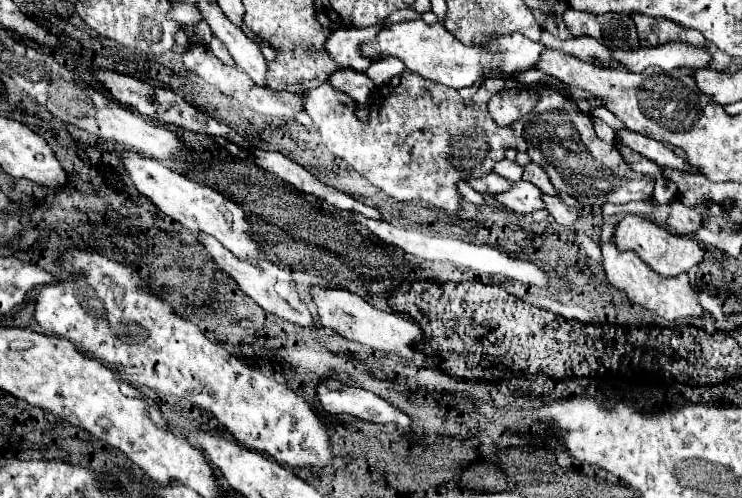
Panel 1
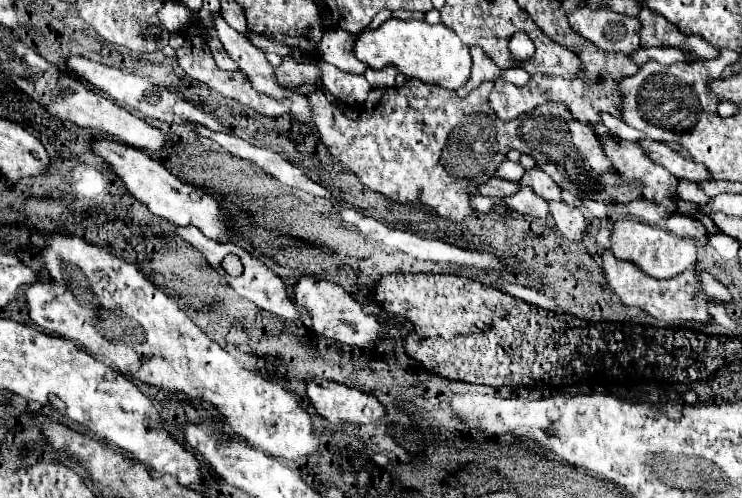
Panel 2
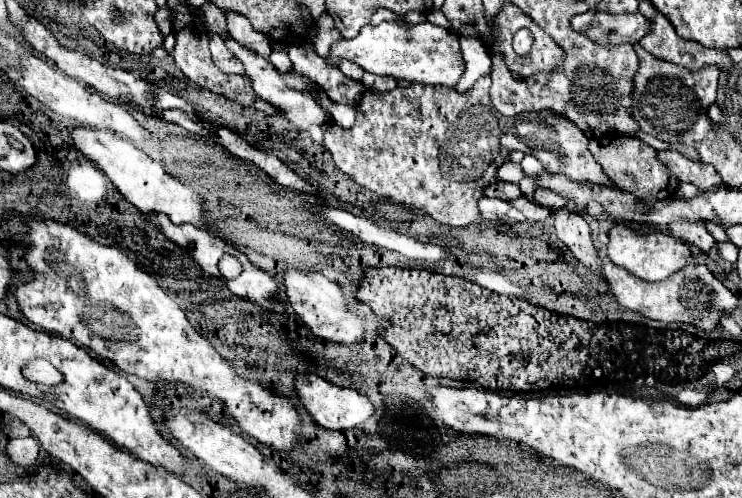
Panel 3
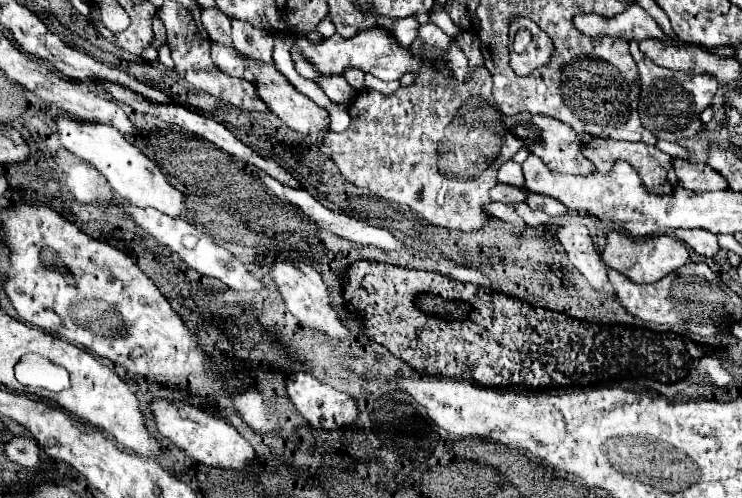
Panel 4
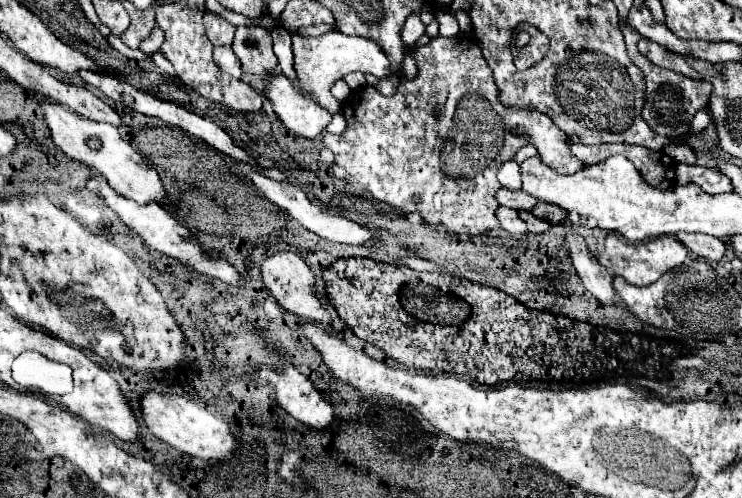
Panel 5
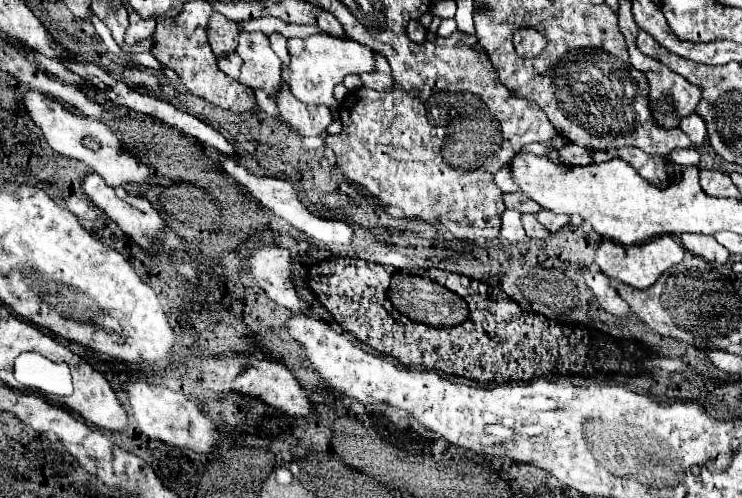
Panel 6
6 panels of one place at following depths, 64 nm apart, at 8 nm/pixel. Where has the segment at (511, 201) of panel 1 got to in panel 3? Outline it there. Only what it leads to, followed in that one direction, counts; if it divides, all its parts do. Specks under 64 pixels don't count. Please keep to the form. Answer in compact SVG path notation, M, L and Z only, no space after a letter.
M524 196L518 198L518 200L514 200L514 202L510 202L510 204L512 204L514 208L518 208L518 210L526 216L528 222L540 222L540 220L546 220L546 218L550 216L548 208L542 208L542 206L538 206L538 204L532 204L532 202L528 202Z

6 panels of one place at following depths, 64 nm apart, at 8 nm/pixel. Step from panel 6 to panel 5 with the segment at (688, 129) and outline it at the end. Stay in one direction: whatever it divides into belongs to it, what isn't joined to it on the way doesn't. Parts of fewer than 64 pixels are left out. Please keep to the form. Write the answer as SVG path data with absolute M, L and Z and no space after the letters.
M706 110L696 112L696 118L694 118L692 124L690 124L690 136L698 136L698 134L702 134L702 130L704 130L708 124L710 124L710 116L708 116L708 112L706 112Z

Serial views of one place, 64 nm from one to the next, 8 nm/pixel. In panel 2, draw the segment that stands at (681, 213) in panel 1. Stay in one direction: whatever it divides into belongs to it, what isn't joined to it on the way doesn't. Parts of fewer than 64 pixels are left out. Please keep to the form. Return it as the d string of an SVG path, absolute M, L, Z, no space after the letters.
M680 214L670 216L666 222L666 230L670 230L672 234L676 234L680 238L692 238L692 240L698 240L702 244L708 242L704 224L692 216L680 216Z

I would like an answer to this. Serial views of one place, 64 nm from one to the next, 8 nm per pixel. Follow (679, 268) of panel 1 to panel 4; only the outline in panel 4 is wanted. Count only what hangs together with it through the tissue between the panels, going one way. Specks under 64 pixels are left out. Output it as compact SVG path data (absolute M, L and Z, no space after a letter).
M610 232L606 236L606 248L602 252L602 260L606 262L606 266L622 272L636 284L652 284L652 282L664 278L666 274L670 274L672 270L684 266L688 262L688 258L690 258L688 248L672 236L654 236L654 238L644 238L644 240L632 240L630 236L620 234L620 232Z

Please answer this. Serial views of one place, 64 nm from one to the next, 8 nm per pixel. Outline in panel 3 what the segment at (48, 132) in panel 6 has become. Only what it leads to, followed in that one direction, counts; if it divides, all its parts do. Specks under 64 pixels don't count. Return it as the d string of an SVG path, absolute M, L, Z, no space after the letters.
M72 126L70 128L70 142L72 148L86 158L90 158L118 188L118 192L134 204L140 212L162 212L166 214L174 224L190 222L198 228L202 228L202 202L188 186L184 186L180 180L168 176L164 168L154 162L148 154L144 154L140 148L136 148L130 140L118 136L112 130L94 130L94 128L82 128Z

